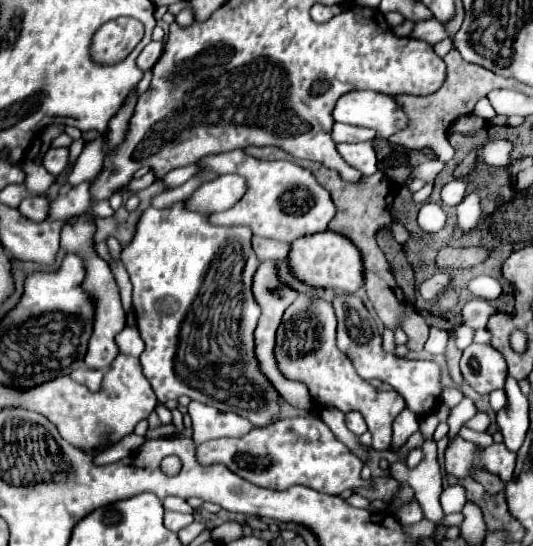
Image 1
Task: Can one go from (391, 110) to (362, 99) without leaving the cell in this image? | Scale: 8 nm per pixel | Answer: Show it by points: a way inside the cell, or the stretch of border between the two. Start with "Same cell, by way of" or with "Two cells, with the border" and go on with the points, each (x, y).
Same cell, by way of (374, 113)

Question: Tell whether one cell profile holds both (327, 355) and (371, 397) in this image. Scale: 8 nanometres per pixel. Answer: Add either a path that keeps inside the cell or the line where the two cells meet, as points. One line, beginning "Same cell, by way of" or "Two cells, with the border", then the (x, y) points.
Same cell, by way of (331, 380), (361, 389)

